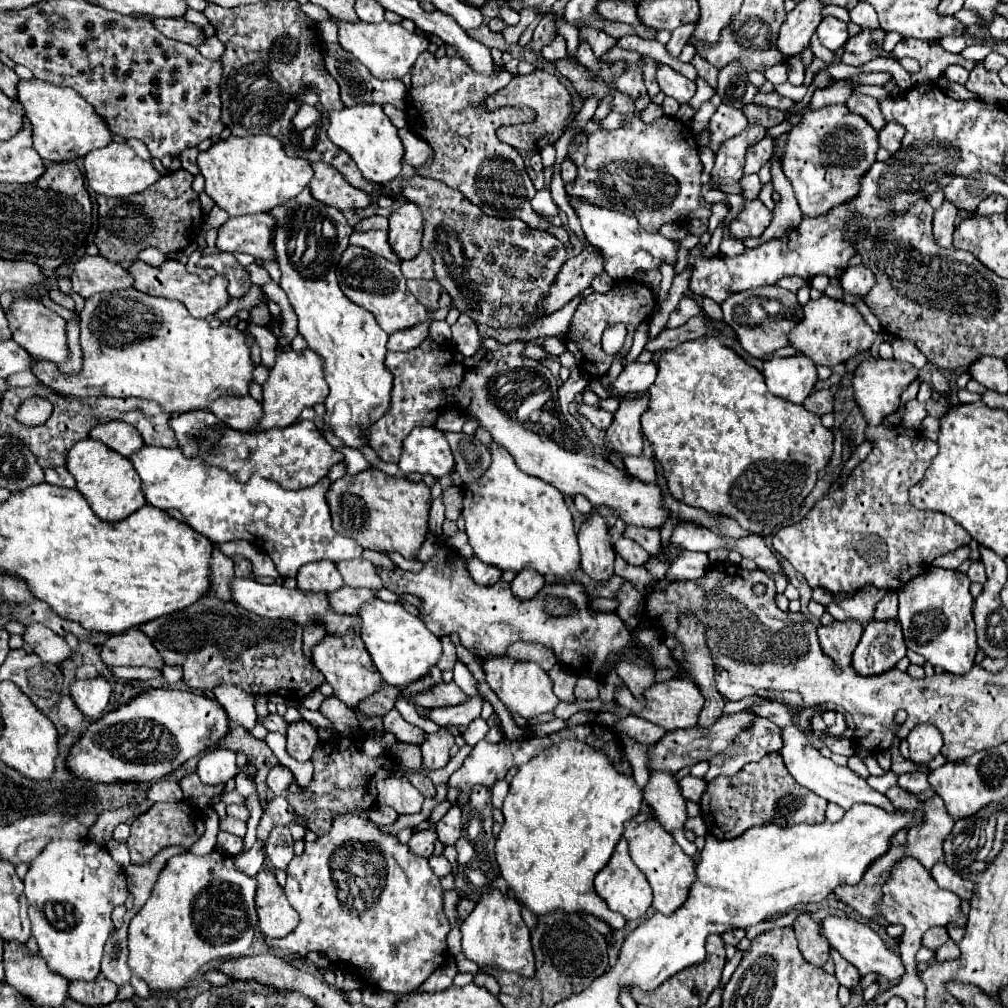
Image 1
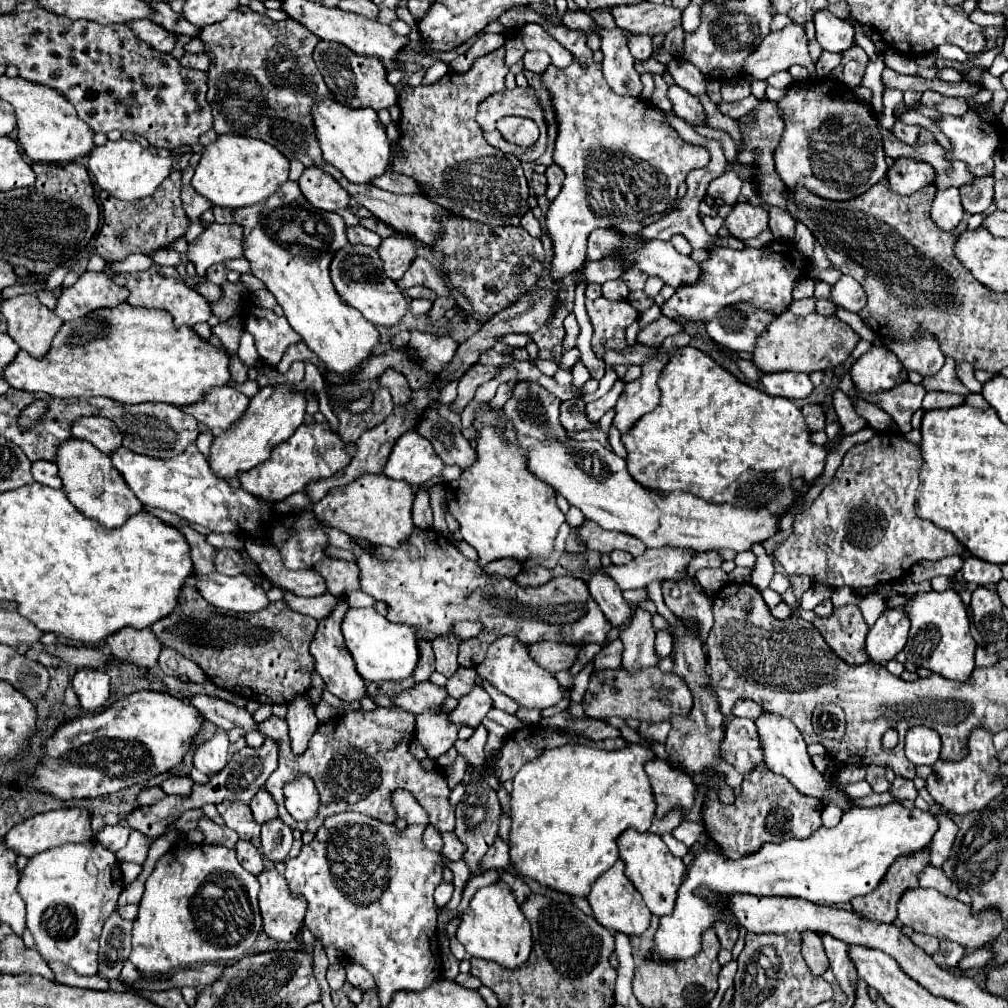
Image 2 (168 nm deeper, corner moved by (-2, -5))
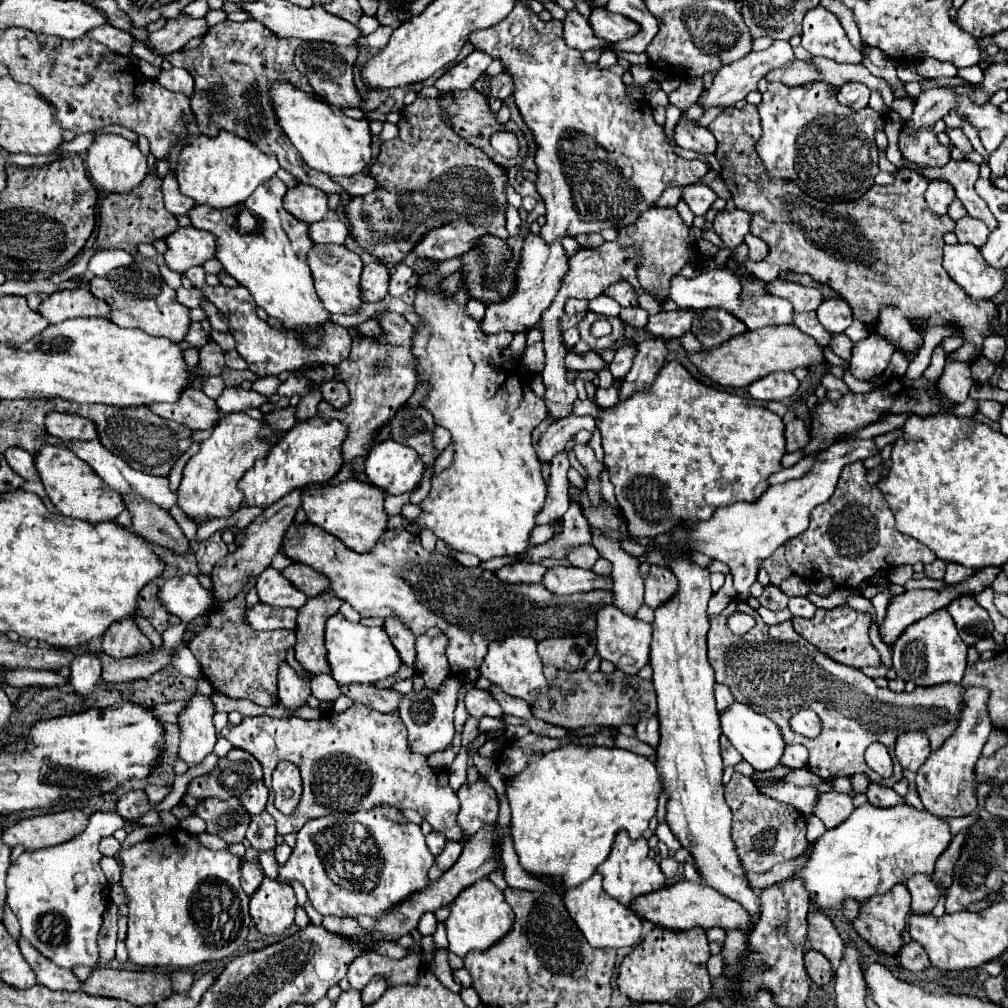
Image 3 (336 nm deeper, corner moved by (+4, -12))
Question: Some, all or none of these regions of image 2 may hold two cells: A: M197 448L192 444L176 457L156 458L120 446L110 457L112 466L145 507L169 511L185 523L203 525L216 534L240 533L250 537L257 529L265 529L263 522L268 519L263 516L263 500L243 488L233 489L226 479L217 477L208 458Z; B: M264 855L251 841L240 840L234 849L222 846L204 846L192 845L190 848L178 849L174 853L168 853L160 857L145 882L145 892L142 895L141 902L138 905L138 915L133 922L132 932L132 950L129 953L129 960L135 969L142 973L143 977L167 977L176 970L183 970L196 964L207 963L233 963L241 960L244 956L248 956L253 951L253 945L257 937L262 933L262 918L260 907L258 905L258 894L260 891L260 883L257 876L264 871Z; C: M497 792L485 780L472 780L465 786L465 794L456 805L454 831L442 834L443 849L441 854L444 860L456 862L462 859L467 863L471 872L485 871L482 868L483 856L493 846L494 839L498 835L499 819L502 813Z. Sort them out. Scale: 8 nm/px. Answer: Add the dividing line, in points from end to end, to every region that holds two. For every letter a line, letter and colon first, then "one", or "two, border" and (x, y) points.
A: one
B: two, border (234, 849), (236, 858), (256, 876)
C: two, border (453, 832), (464, 847), (462, 858)

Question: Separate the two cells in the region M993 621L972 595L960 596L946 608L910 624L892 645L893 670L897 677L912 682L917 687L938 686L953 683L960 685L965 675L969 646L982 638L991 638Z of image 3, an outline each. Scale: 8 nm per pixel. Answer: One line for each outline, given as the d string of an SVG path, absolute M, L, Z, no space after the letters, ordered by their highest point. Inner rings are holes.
M960 596L951 601L946 609L955 622L959 637L968 647L982 638L992 637L993 621L987 610L976 602L976 597Z
M946 608L910 624L892 645L893 670L897 677L917 687L953 683L960 685L965 675L968 646L959 637L953 618Z

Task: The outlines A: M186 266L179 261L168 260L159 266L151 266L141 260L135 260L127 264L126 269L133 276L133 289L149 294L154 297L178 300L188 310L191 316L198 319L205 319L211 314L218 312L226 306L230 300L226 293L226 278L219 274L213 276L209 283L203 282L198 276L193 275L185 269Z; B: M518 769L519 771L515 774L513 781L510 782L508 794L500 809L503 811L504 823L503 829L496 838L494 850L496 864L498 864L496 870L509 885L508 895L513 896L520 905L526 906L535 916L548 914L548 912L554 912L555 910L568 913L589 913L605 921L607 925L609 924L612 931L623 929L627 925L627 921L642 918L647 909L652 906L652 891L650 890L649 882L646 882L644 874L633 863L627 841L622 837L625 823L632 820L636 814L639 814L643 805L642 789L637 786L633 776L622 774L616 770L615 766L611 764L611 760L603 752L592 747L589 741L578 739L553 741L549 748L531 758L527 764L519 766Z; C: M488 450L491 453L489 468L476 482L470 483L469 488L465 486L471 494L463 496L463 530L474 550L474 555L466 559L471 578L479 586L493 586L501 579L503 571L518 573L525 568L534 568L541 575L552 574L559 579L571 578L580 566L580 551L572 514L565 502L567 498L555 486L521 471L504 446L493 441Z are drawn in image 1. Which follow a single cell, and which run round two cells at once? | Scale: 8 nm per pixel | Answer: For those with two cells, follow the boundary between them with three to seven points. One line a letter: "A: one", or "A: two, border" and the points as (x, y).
A: one
B: two, border (621, 836), (610, 858), (594, 876), (593, 888), (601, 900), (626, 921)
C: two, border (473, 555), (486, 563), (496, 565), (502, 571)

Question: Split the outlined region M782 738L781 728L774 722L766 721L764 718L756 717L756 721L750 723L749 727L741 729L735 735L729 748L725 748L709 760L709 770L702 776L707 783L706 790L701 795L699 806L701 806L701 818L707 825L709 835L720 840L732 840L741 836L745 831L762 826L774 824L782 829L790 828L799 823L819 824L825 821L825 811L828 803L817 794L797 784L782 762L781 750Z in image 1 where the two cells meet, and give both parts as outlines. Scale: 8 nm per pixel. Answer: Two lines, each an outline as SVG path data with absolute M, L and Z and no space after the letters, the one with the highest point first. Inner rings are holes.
M756 717L749 727L735 735L729 748L709 760L709 770L702 776L705 783L716 776L735 776L743 766L760 761L766 754L781 750L781 728L774 722Z
M778 751L743 766L735 776L716 776L712 782L707 783L698 804L709 835L720 840L732 840L754 826L765 824L774 824L782 829L799 823L819 824L825 821L828 806L823 798L798 785L790 777Z

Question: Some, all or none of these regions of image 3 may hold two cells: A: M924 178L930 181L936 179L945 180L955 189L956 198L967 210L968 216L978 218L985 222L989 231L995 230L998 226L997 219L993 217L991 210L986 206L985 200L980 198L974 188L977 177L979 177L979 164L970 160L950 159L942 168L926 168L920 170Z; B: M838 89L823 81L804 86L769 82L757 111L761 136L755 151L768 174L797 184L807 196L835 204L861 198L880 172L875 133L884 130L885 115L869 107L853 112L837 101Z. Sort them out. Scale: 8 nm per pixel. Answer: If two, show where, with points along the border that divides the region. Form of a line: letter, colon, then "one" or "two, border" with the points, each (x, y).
A: one
B: one

